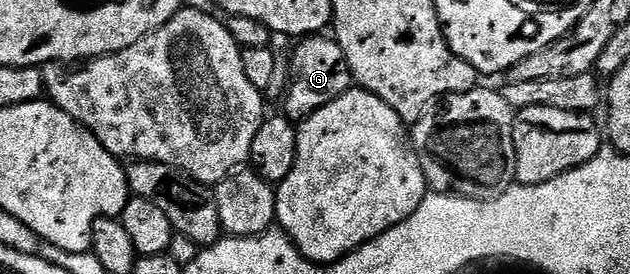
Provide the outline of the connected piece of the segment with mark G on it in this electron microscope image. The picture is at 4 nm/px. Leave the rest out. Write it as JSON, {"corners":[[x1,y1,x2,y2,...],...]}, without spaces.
{"corners":[[306,36,297,43,294,59,290,62,290,70,294,79,290,82,290,91,286,94,285,117,291,122,300,124,308,116,312,116,320,108,332,104,340,96,344,96,355,85,354,73,350,71,348,60,342,51,342,45,333,37]]}

